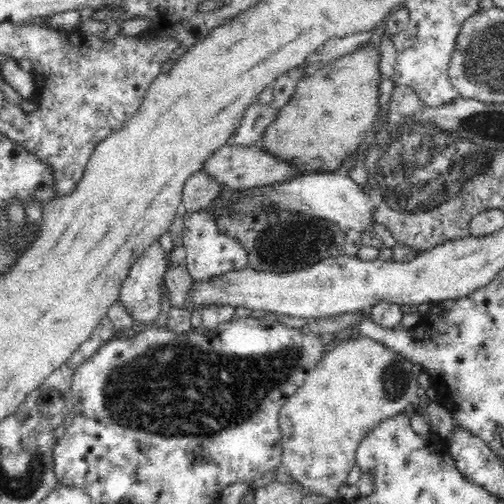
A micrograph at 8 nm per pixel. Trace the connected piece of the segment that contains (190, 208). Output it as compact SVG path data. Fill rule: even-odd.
M200 170L187 178L183 185L180 207L190 213L206 209L220 192L220 183Z

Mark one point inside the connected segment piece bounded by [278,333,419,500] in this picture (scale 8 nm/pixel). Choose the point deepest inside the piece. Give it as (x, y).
(360, 383)

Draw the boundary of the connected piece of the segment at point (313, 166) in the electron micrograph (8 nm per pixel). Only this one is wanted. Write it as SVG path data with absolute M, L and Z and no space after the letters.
M366 44L352 53L323 63L318 70L300 79L290 102L280 109L276 120L261 132L260 148L272 157L298 167L298 171L305 174L331 173L342 169L345 162L356 154L360 143L380 119L378 86L382 76L379 60L379 49Z

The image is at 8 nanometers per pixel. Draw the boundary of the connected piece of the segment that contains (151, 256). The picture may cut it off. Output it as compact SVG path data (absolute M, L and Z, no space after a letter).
M154 242L136 260L123 282L118 302L121 307L124 307L126 314L130 315L139 325L152 323L162 312L162 297L165 295L162 285L167 270L167 256L168 253L164 252L159 242Z

